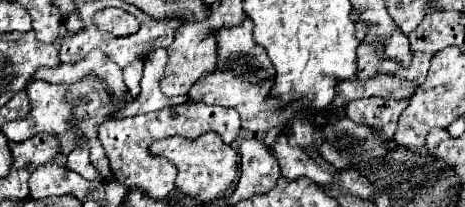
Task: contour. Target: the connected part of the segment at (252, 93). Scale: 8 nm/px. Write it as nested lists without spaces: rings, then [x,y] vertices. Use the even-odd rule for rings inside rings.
[[[247,18],[239,26],[219,30],[217,42],[219,42],[217,72],[201,78],[191,88],[191,100],[235,108],[241,114],[243,130],[247,130],[251,134],[265,134],[269,128],[285,124],[297,110],[297,104],[285,104],[285,102],[269,96],[269,92],[273,88],[275,70],[271,66],[271,60],[269,60],[265,48],[261,48],[253,40],[253,22]]]

